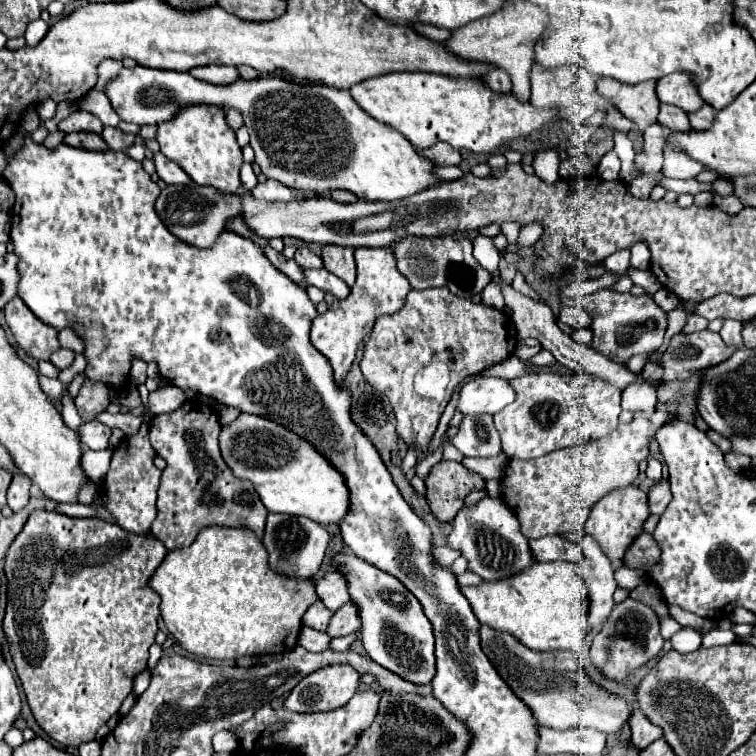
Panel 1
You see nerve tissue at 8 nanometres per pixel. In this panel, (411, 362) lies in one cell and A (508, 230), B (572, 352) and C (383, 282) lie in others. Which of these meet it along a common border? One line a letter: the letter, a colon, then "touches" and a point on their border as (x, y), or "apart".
A: apart
B: touches (514, 325)
C: touches (387, 314)

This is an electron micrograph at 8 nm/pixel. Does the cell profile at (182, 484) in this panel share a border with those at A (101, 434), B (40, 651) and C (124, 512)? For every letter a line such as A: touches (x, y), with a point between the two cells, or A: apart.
A: apart
B: touches (159, 540)
C: touches (156, 502)

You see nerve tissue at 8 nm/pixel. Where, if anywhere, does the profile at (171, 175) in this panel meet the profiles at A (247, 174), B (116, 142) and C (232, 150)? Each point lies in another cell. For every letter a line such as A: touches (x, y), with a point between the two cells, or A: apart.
A: apart
B: apart
C: touches (177, 164)

